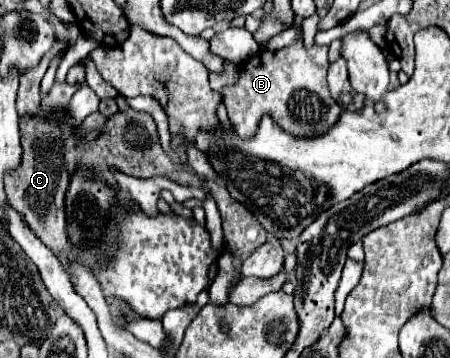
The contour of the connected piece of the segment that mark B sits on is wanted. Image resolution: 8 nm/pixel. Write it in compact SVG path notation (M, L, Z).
M302 40L276 52L264 50L250 56L240 68L240 78L222 90L222 102L228 108L228 118L238 136L250 138L262 114L270 114L280 128L294 136L318 136L332 128L342 108L328 92L328 64L328 46L314 44L312 48L304 48Z

